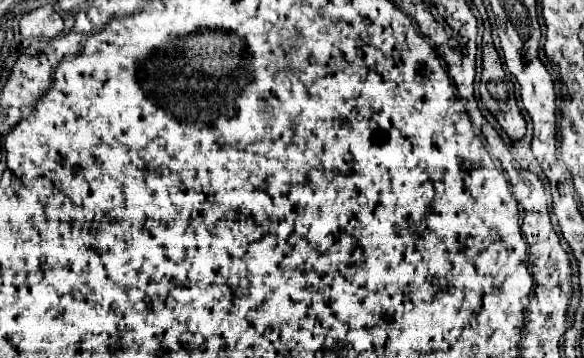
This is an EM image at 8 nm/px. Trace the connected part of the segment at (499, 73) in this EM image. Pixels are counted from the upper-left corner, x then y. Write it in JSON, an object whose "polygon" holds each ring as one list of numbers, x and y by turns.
{"polygon":[[489,26,485,28,485,38,483,38,483,80,487,82,487,78,493,82,493,80,501,80,505,78,505,72,503,72,503,64,501,64,501,58,499,58,499,52,495,50,493,46,493,40,491,40,491,30]]}

